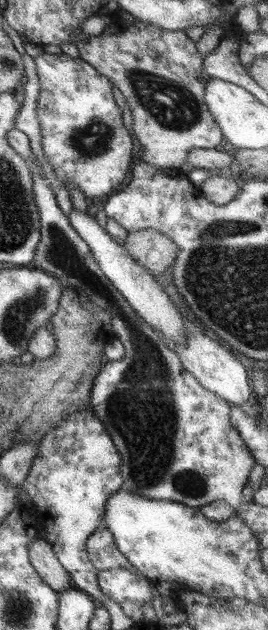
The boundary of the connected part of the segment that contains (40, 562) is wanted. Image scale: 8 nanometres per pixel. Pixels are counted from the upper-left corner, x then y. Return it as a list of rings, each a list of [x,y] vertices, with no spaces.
[[[38,537],[27,547],[29,547],[29,560],[33,568],[53,590],[60,593],[72,588],[71,575],[57,560],[57,555],[49,542]]]

